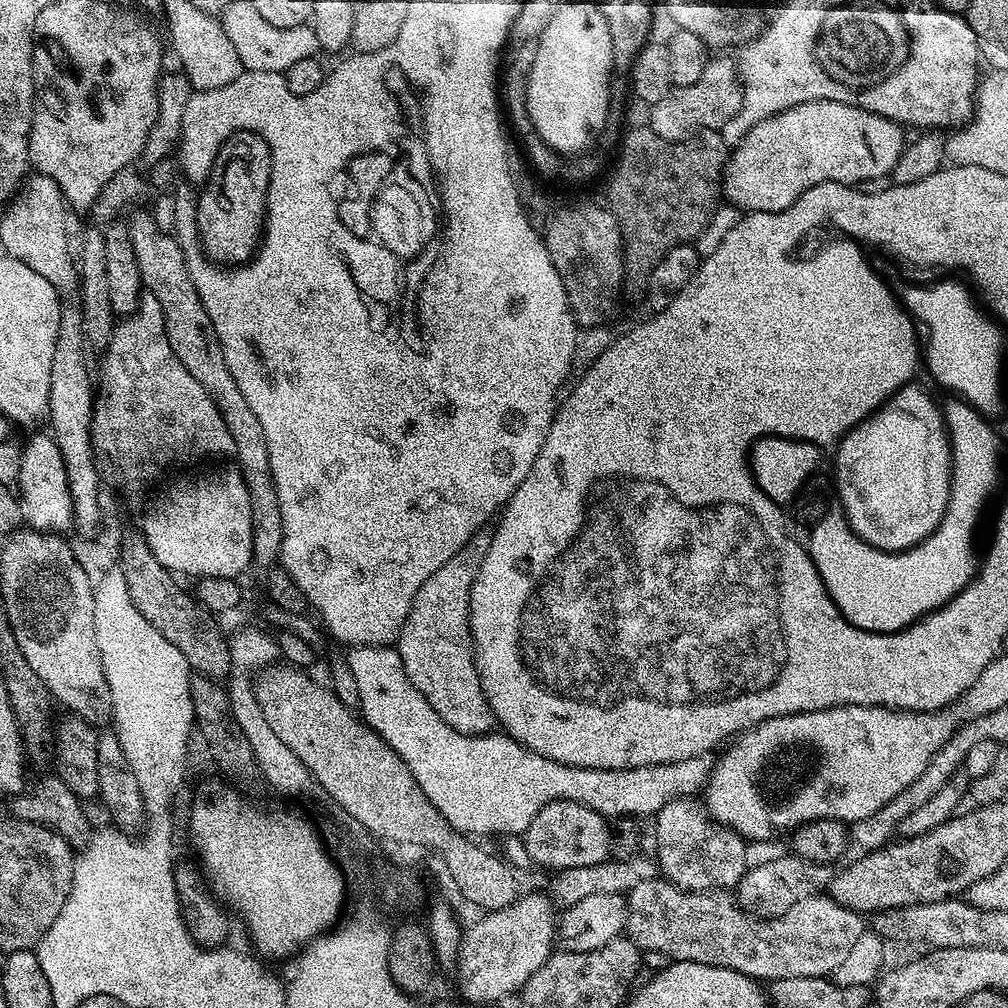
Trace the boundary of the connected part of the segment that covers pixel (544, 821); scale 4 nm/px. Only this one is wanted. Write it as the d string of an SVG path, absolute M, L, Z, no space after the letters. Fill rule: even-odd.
M555 800L542 810L522 837L524 849L533 865L541 864L544 868L561 870L578 866L594 866L610 856L609 821L598 815L590 806L582 806L569 800Z

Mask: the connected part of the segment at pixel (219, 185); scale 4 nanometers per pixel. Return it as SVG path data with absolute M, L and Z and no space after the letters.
M239 132L221 146L206 181L208 189L199 193L196 206L196 228L209 260L239 266L255 256L264 230L271 173L272 155L265 137Z

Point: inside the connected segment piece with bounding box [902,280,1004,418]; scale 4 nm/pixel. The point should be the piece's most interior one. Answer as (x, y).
(964, 353)

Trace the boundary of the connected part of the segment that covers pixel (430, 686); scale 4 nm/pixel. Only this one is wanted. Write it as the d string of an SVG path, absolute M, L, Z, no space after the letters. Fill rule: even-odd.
M488 534L471 536L466 546L454 554L454 558L442 562L442 566L438 566L438 570L434 570L434 574L422 582L422 590L414 594L408 620L401 626L394 644L410 682L443 721L464 736L483 736L494 728L494 717L476 669L476 651L472 645L468 609L470 586L474 586L474 578L478 578L478 570L482 570L482 562L486 559L486 550L490 550L491 541L491 535Z

